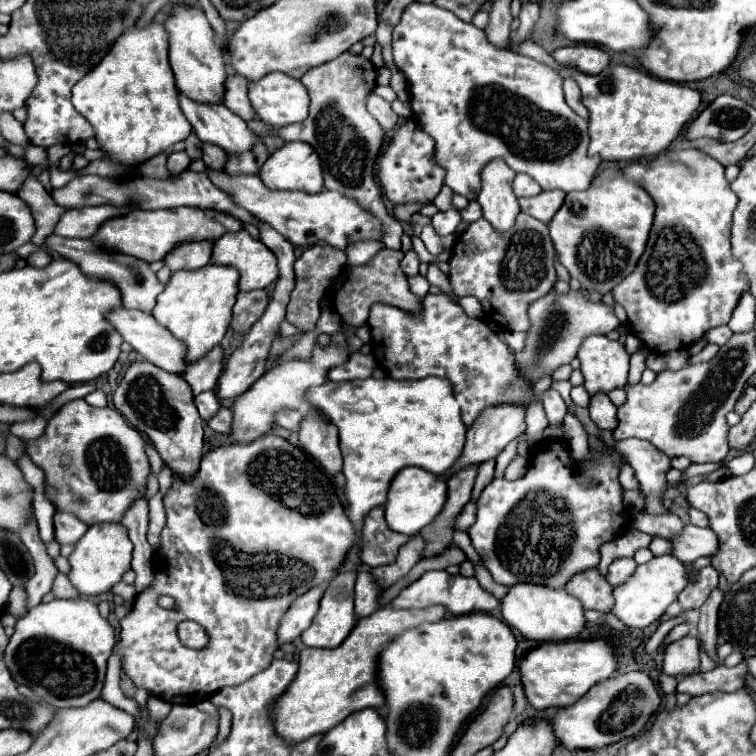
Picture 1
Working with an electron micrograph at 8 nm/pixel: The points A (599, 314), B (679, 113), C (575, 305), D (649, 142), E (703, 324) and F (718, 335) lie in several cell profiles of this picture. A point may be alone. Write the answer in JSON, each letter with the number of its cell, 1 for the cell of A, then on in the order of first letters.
{"A":1,"B":2,"C":1,"D":2,"E":3,"F":4}

